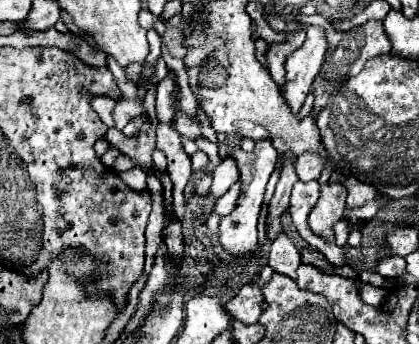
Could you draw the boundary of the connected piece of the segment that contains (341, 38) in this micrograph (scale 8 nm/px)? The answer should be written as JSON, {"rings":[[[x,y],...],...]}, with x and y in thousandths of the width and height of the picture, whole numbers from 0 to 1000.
{"rings":[[[881,58],[852,81],[828,87],[828,93],[780,87],[780,122],[785,122],[785,145],[780,145],[776,186],[766,192],[766,209],[752,221],[752,238],[742,256],[742,267],[752,279],[752,302],[742,320],[747,343],[780,308],[780,291],[790,285],[790,273],[800,273],[800,262],[809,250],[819,250],[819,238],[828,227],[838,227],[866,203],[876,169],[900,163],[900,157],[928,157],[928,145],[933,145],[933,122],[914,87],[914,64],[905,64],[905,58]]]}

